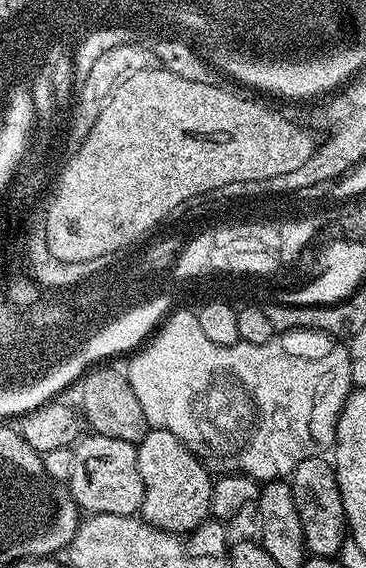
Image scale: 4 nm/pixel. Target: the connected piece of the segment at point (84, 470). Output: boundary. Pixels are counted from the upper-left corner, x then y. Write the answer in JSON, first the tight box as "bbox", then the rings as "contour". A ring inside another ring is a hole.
{"bbox":[69,432,144,515],"contour":[[[95,432],[88,434],[87,438],[86,435],[79,437],[72,450],[74,459],[70,462],[69,496],[77,507],[90,514],[137,515],[144,496],[144,484],[136,464],[137,445]]]}

